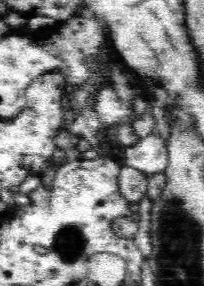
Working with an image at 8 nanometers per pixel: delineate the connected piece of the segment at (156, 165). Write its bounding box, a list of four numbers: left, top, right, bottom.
[124,135,168,180]

